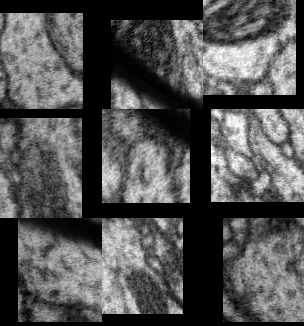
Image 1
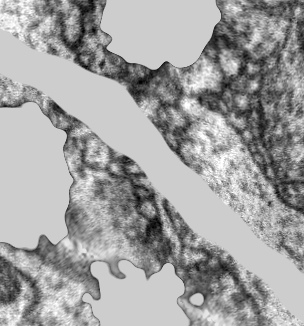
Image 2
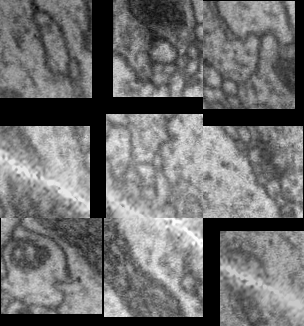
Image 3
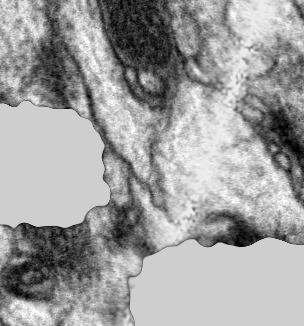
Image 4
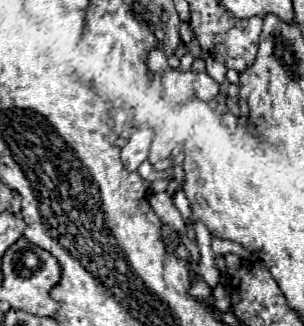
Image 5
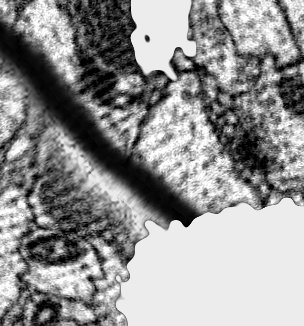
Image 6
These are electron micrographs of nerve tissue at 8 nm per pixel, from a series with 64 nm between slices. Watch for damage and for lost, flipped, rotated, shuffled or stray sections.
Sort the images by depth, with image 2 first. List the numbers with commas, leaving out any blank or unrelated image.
2, 5, 3, 6, 4, 1

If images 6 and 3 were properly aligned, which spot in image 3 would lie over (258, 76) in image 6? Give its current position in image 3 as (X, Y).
(259, 63)

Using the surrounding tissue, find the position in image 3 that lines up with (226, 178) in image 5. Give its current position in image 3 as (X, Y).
(206, 192)

